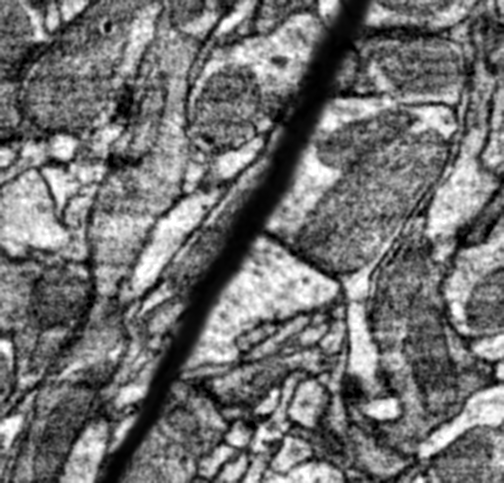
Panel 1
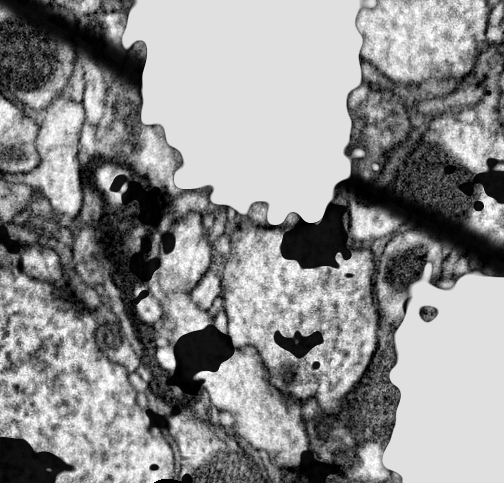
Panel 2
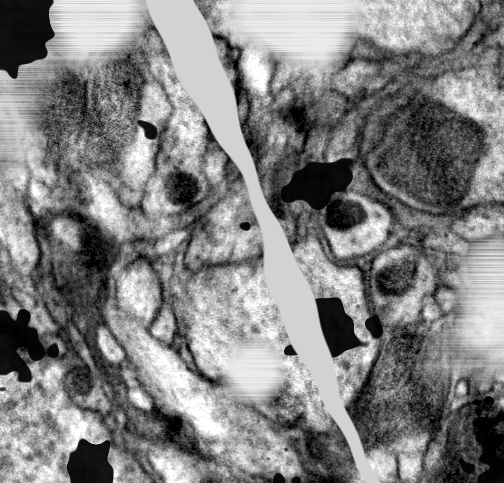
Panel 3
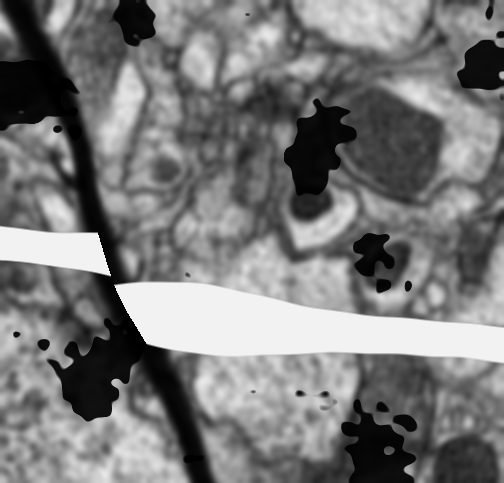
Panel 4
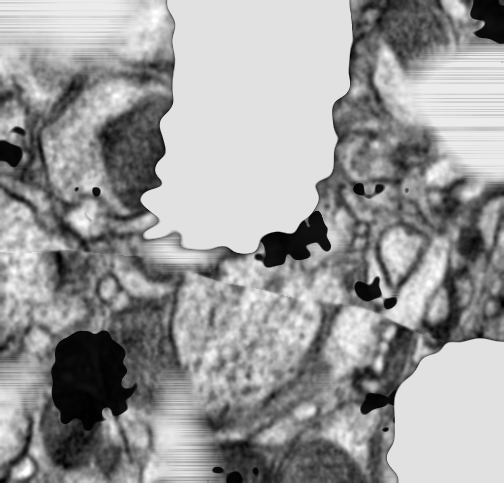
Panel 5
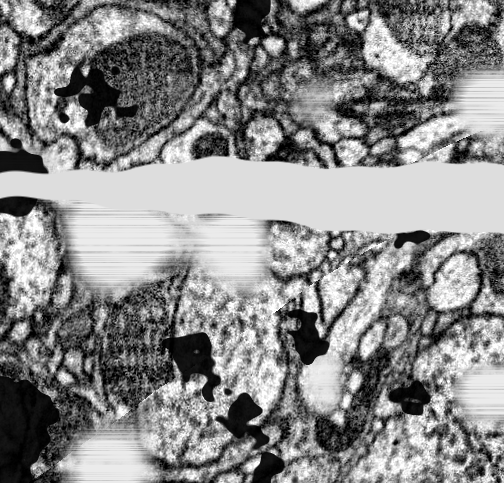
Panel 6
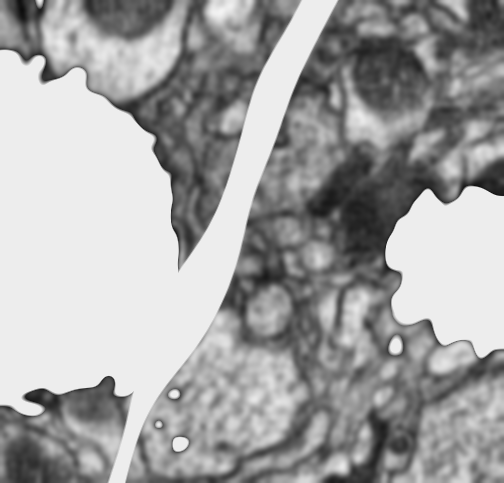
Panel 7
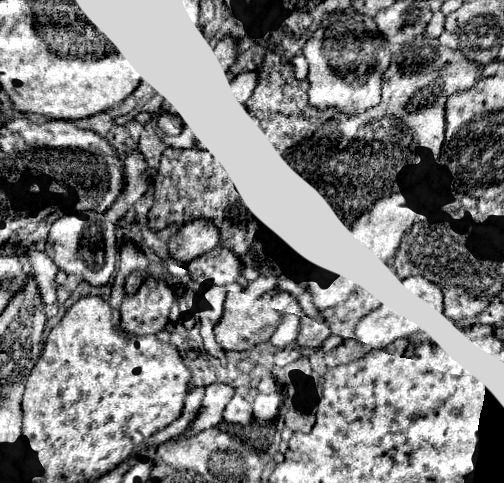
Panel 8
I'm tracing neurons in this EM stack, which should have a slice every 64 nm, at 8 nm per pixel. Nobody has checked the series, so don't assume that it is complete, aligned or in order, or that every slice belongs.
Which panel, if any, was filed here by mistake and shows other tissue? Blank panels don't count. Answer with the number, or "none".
1

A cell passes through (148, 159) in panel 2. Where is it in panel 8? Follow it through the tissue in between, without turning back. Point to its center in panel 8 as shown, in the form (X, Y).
(221, 266)

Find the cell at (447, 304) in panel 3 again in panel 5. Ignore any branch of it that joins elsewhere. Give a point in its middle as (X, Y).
(107, 287)

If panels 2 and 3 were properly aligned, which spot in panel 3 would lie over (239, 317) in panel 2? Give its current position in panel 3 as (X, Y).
(203, 350)

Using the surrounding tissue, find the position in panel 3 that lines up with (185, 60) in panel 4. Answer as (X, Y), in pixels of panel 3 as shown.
(247, 58)

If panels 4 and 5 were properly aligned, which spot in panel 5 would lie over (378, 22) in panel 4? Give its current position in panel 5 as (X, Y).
(150, 24)

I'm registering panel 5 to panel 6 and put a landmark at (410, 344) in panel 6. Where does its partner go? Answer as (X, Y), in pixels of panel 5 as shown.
(477, 305)

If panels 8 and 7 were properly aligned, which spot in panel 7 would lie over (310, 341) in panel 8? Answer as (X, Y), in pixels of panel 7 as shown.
(408, 378)

